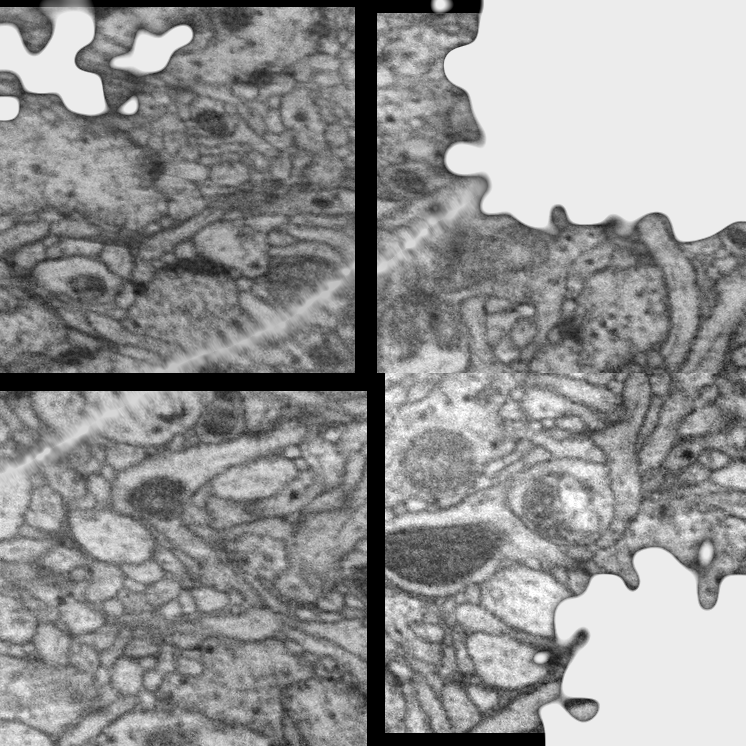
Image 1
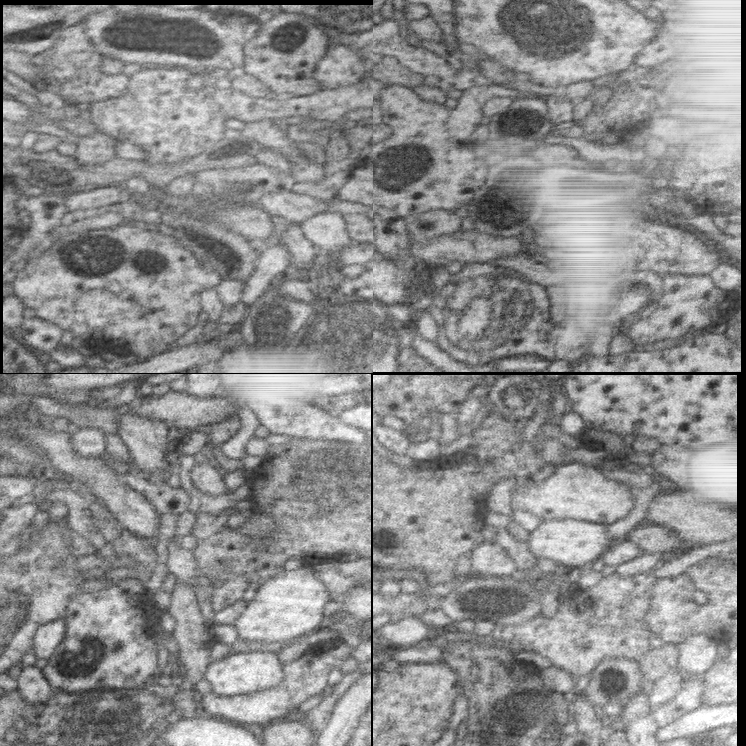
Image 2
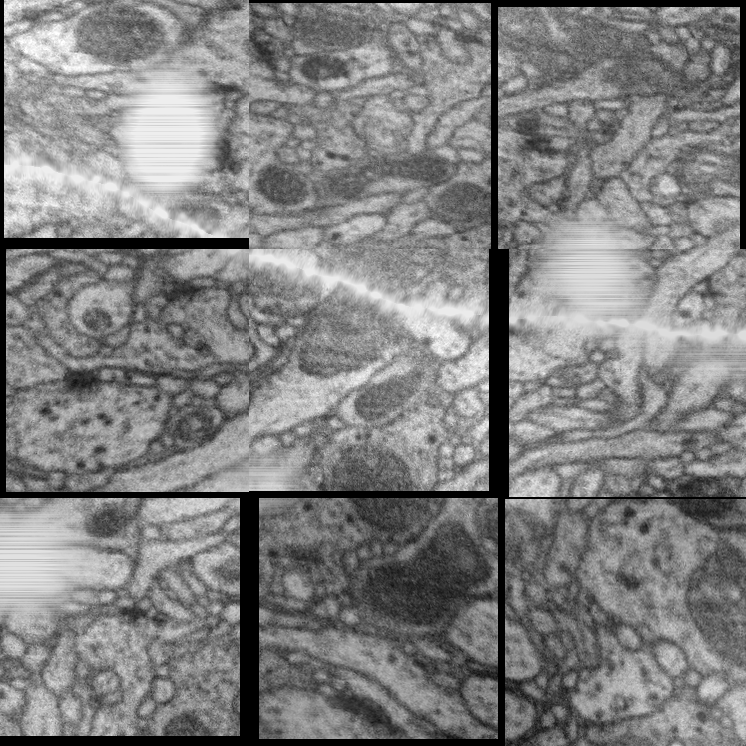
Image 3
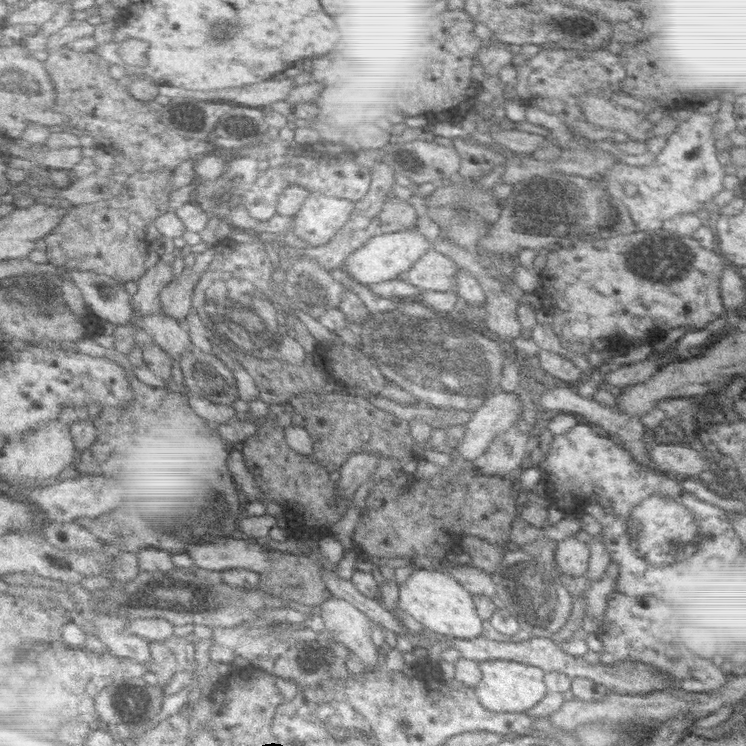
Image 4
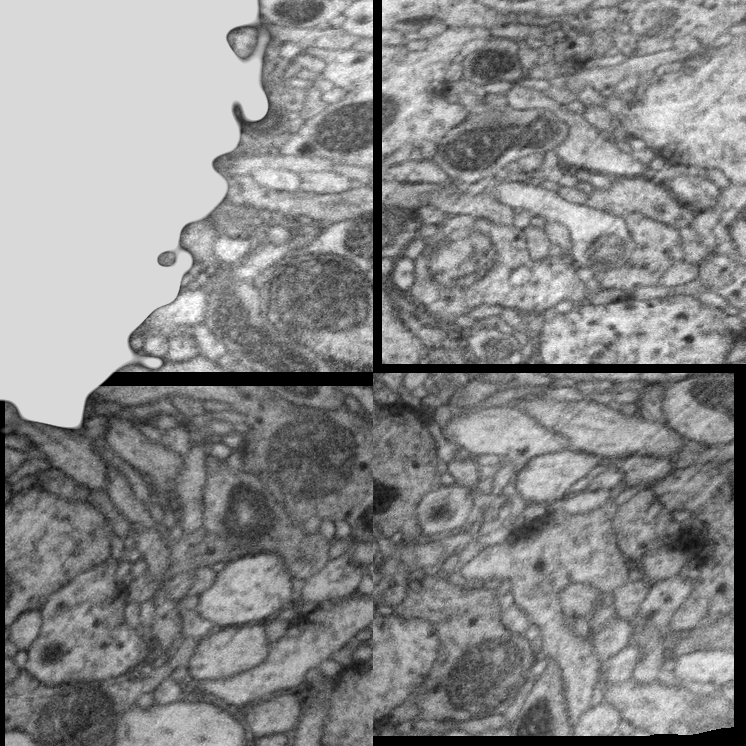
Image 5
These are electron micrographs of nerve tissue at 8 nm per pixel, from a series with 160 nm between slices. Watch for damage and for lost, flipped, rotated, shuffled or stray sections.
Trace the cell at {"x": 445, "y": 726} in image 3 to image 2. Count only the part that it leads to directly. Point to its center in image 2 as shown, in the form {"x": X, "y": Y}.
{"x": 306, "y": 677}

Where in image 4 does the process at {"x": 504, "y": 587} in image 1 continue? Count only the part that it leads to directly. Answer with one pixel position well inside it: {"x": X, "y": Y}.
{"x": 438, "y": 601}

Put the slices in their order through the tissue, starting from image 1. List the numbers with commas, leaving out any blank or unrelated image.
1, 3, 5, 2, 4

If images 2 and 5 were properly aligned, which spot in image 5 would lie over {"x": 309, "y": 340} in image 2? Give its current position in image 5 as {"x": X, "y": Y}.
{"x": 269, "y": 300}

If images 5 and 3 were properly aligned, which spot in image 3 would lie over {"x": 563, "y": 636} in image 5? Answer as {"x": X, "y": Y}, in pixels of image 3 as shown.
{"x": 118, "y": 723}

